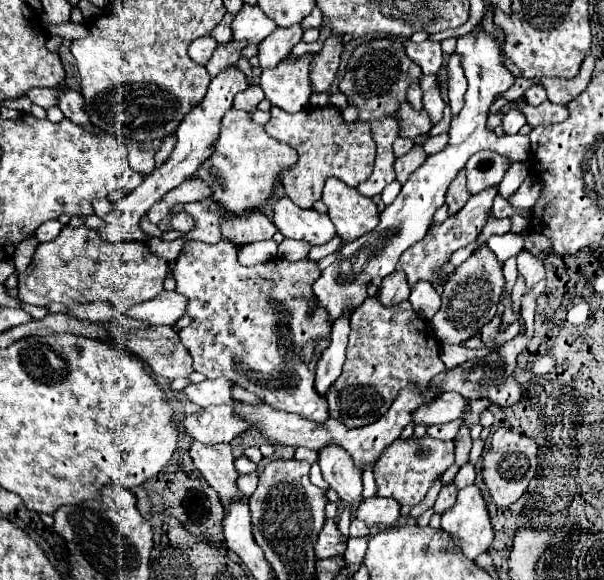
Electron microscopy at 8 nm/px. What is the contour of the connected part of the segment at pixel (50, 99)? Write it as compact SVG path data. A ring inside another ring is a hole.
M33 88L27 92L27 96L31 98L33 104L47 110L51 106L57 106L57 92L59 92L59 88Z

